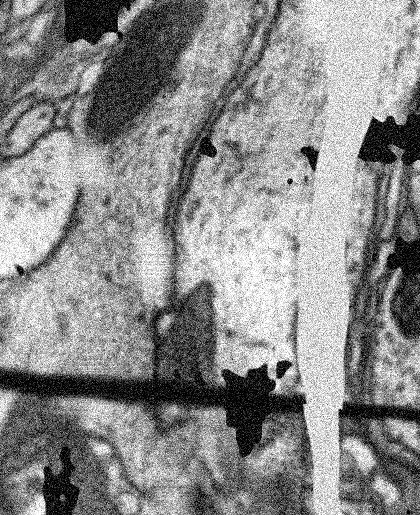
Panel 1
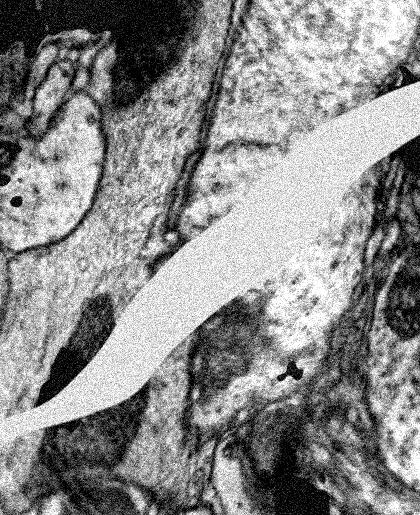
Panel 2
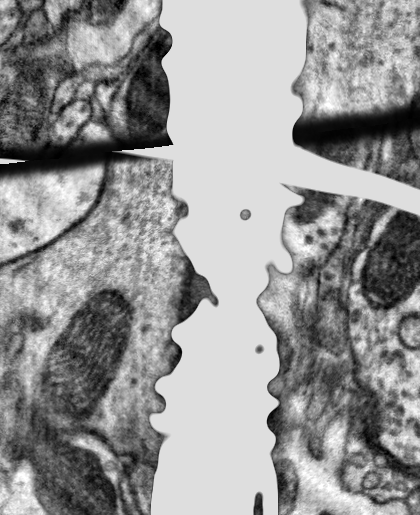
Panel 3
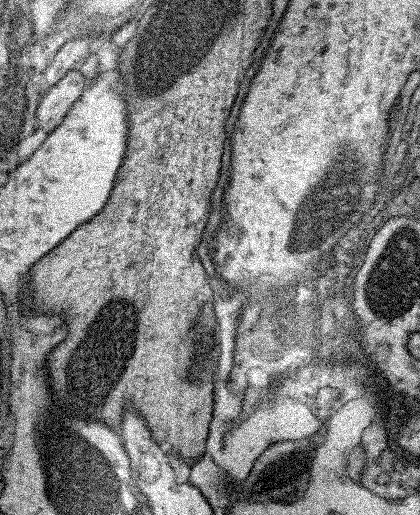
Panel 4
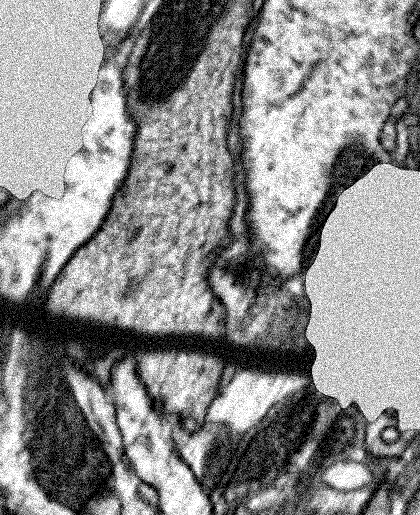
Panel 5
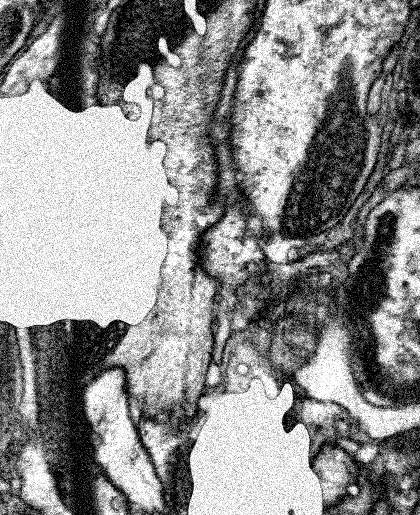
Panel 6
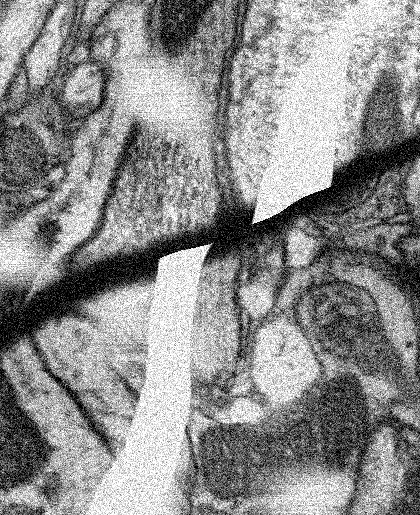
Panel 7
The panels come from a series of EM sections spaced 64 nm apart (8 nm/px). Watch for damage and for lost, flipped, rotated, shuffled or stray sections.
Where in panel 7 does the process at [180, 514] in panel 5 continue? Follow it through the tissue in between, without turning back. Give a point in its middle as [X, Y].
[66, 340]

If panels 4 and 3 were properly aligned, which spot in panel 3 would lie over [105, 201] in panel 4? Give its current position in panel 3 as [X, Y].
[97, 193]

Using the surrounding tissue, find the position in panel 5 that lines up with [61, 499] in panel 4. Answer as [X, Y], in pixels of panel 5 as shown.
[52, 473]

